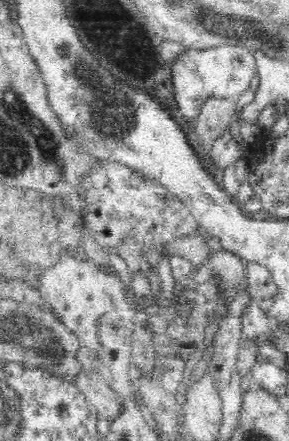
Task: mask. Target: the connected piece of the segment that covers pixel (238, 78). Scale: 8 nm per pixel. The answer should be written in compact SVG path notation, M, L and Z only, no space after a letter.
M219 46L209 50L184 49L172 64L173 88L177 108L189 123L193 124L199 107L208 98L235 100L236 96L247 94L251 78L255 78L256 58L249 48L243 46Z

